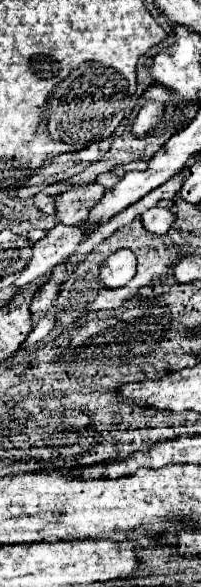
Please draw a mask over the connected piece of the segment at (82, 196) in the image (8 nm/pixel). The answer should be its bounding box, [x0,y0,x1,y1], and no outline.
[55,183,105,225]

